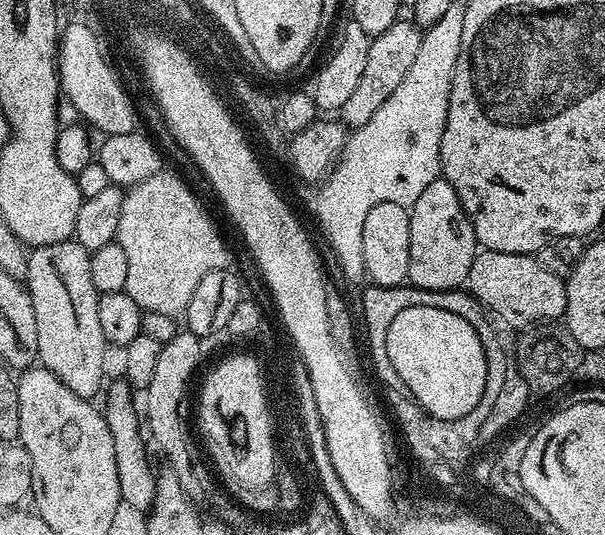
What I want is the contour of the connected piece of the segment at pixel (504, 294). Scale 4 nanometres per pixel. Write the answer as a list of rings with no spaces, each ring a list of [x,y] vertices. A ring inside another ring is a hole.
[[[479,250],[478,256],[472,261],[466,283],[470,294],[490,315],[510,320],[517,329],[558,321],[566,314],[566,285],[563,276],[548,273],[548,269],[544,269],[544,265],[540,265],[534,255]]]

